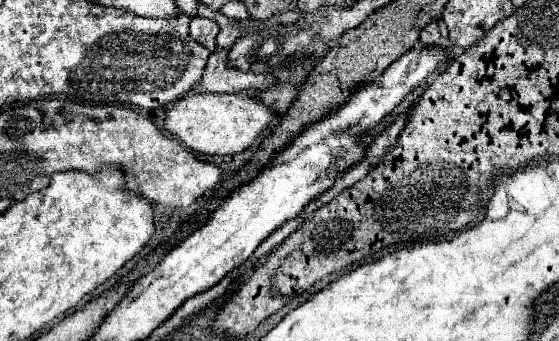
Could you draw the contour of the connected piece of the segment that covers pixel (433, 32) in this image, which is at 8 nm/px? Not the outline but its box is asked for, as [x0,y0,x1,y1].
[421,20,439,44]

